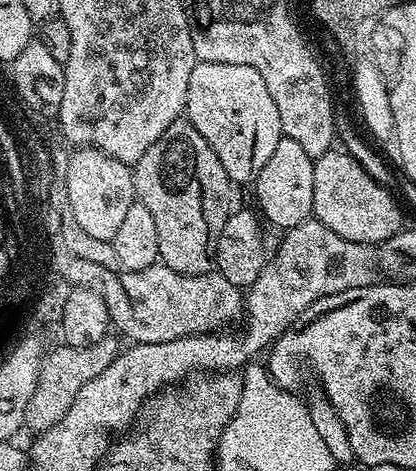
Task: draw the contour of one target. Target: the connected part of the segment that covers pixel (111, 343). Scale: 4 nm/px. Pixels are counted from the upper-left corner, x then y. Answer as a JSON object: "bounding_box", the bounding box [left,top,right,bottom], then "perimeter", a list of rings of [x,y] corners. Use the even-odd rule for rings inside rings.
{"bounding_box":[25,334,120,434],"perimeter":[[[110,334],[103,335],[102,338],[106,344],[98,340],[83,348],[59,346],[59,348],[52,349],[51,352],[49,349],[43,355],[36,390],[32,394],[32,402],[28,402],[26,411],[25,427],[27,429],[31,428],[34,434],[41,434],[47,432],[52,426],[56,426],[56,422],[60,422],[60,418],[68,414],[80,386],[84,386],[84,382],[92,382],[92,378],[96,378],[96,374],[100,374],[100,370],[104,370],[108,362],[118,357],[120,344],[117,339]]]}

